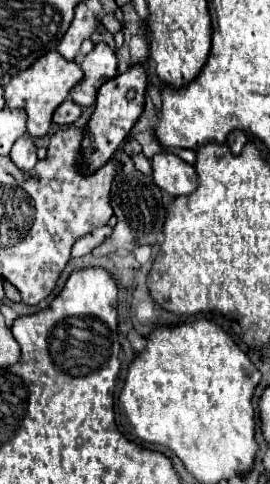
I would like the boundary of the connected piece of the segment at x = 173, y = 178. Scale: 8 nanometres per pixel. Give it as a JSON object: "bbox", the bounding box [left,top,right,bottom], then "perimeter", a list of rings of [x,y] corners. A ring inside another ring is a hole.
{"bbox":[150,153,198,197],"perimeter":[[[156,153],[150,159],[150,165],[152,165],[154,183],[162,191],[170,193],[172,197],[186,195],[186,193],[192,193],[196,189],[198,175],[196,175],[194,167],[186,161],[182,161],[178,155],[174,155],[174,153]]]}

